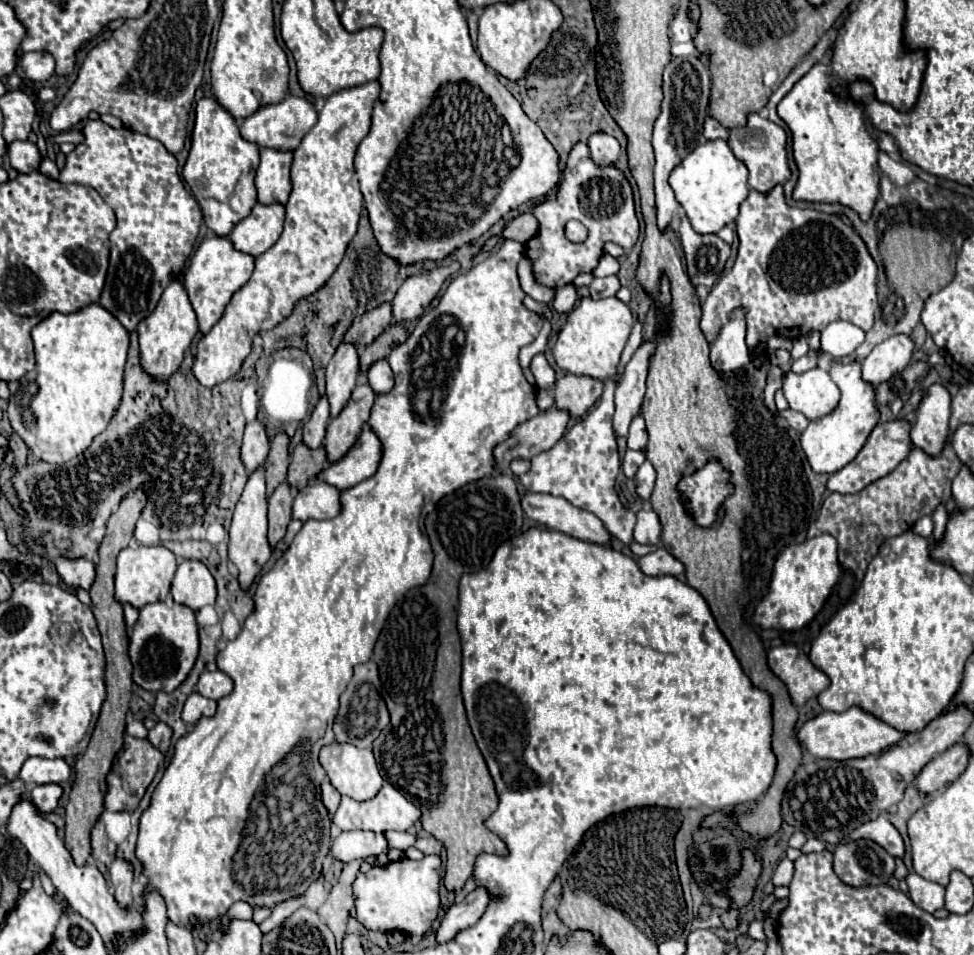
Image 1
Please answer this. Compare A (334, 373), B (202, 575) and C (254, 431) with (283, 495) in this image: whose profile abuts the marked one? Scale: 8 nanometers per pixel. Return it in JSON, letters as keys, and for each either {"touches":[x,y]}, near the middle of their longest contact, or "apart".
{"A":"apart","B":"apart","C":"apart"}

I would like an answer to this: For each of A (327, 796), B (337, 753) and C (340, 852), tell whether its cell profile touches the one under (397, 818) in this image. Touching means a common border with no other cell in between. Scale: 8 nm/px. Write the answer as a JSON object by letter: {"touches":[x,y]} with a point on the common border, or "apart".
{"A":{"touches":[338,806]},"B":{"touches":[363,800]},"C":{"touches":[364,829]}}

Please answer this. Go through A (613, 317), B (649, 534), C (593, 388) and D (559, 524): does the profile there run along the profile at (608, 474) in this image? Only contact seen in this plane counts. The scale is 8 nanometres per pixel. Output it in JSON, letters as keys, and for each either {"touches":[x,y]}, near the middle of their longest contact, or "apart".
{"A":{"touches":[622,351]},"B":{"touches":[634,527]},"C":{"touches":[595,402]},"D":{"touches":[573,505]}}

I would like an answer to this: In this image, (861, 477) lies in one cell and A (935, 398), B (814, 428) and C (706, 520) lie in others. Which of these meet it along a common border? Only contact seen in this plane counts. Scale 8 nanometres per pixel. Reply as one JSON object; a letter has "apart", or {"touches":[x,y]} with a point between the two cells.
{"A":{"touches":[910,435]},"B":{"touches":[857,452]},"C":"apart"}

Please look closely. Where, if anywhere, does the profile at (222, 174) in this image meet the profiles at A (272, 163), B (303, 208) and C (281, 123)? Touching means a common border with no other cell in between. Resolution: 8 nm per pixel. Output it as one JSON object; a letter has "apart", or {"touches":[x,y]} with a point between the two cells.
{"A":{"touches":[255,175]},"B":"apart","C":{"touches":[246,140]}}

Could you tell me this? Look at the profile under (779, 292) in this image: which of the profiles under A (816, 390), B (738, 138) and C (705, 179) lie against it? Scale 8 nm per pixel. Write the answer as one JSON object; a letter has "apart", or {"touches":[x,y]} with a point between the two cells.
{"A":"apart","B":{"touches":[765,192]},"C":{"touches":[740,205]}}

